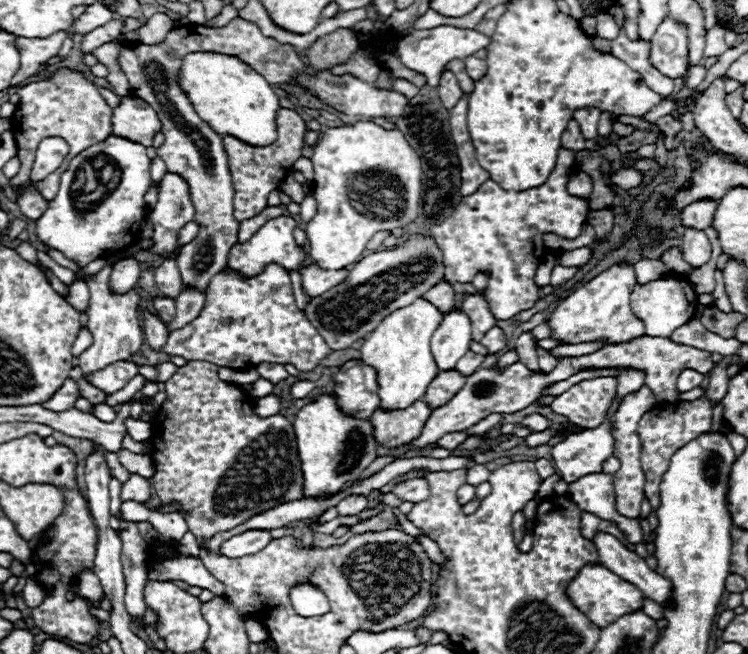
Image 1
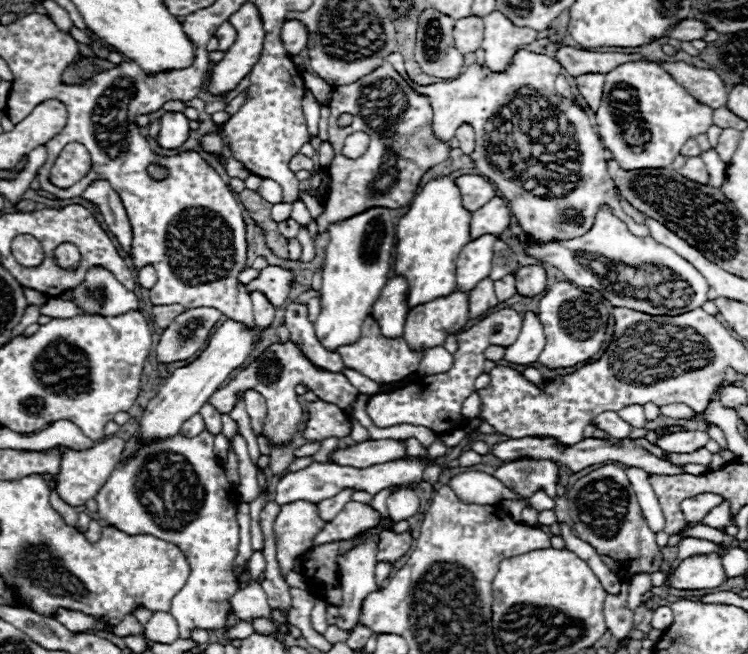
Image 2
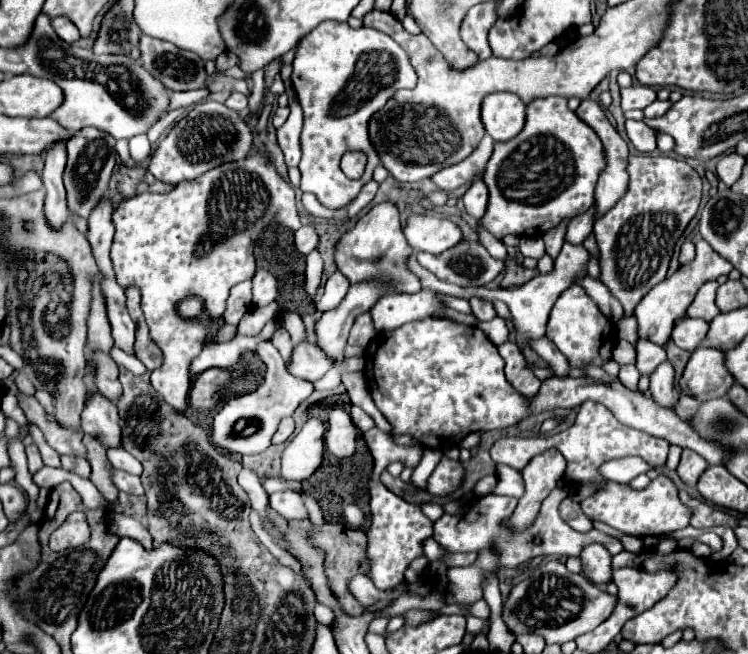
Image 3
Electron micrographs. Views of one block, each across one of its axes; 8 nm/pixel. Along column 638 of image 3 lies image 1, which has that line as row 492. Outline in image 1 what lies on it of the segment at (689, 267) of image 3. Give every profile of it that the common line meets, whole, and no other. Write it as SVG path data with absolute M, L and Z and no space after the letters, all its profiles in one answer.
M320 396L318 400L304 406L292 422L298 456L302 466L302 492L304 498L320 498L324 494L336 494L346 482L356 480L370 462L376 460L376 440L368 420L354 420L344 416L332 396Z

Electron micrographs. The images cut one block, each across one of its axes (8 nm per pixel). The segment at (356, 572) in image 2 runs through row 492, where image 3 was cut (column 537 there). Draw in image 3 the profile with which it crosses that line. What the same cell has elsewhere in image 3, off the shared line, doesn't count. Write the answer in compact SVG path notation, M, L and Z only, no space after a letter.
M508 340L508 342L500 344L498 350L500 350L500 356L506 362L506 378L508 378L508 382L518 392L522 392L526 396L534 396L542 382L538 382L538 378L534 378L534 374L530 374L530 370L526 370L526 358L518 350L518 344Z

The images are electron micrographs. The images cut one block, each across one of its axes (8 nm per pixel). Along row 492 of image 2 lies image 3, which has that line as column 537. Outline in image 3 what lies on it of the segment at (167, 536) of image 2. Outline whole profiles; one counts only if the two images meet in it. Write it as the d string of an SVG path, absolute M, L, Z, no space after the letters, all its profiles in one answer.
M558 96L536 98L536 102L530 102L526 108L526 124L522 132L514 136L510 142L494 144L494 154L490 156L484 174L490 198L482 224L496 238L504 238L506 234L542 236L546 230L554 228L560 220L574 218L594 204L594 188L604 168L606 156L598 134L568 108L566 98Z

